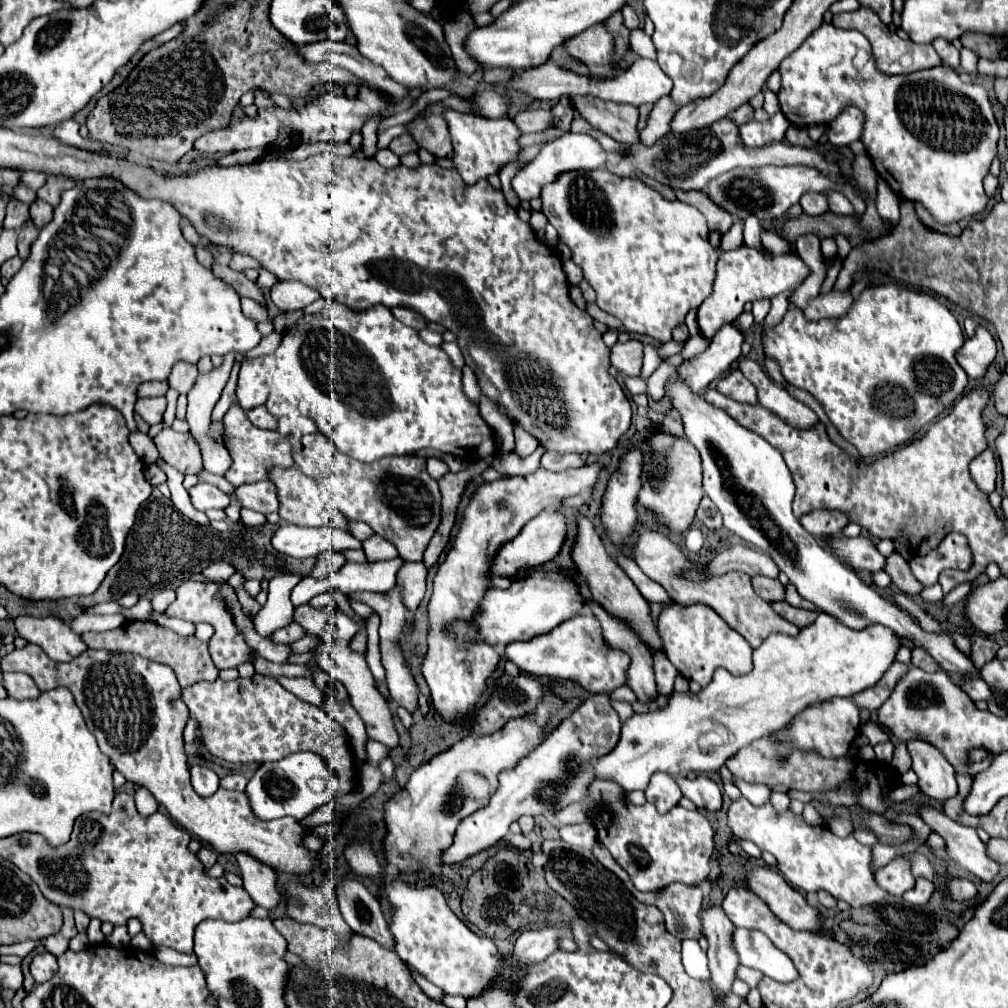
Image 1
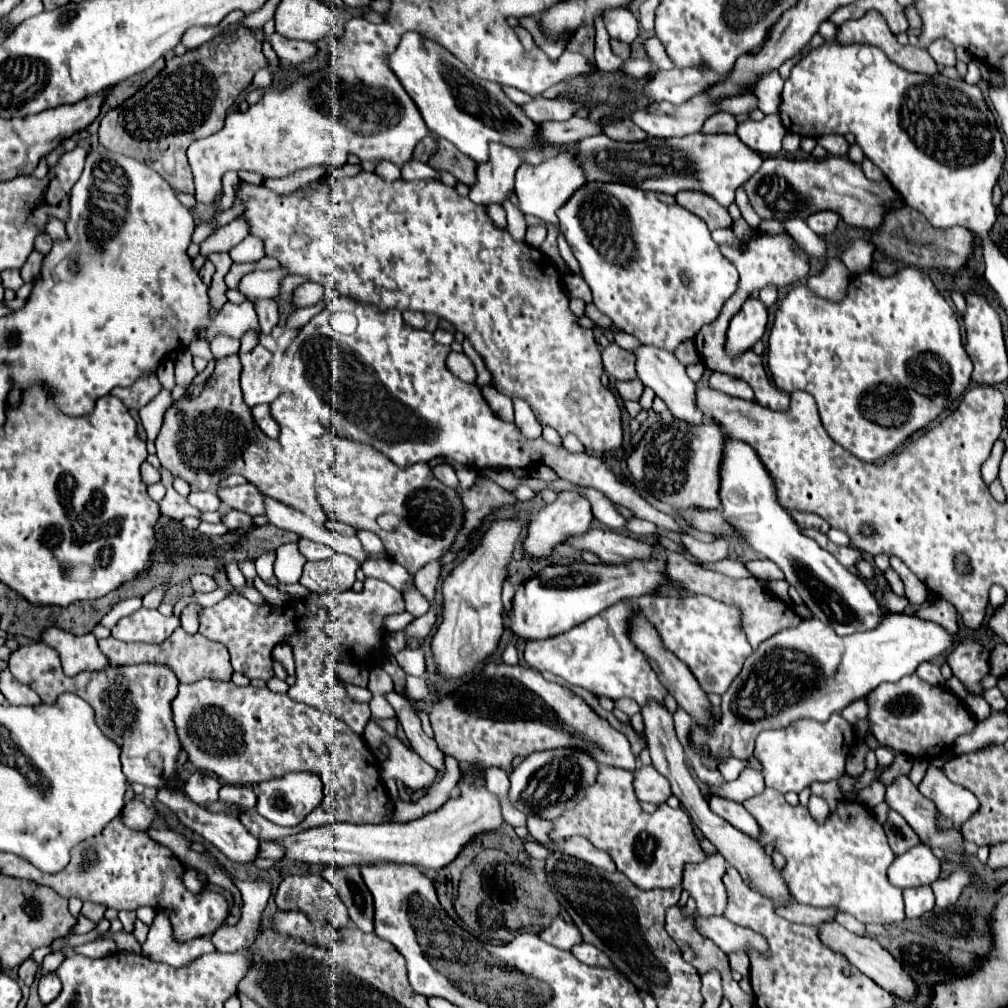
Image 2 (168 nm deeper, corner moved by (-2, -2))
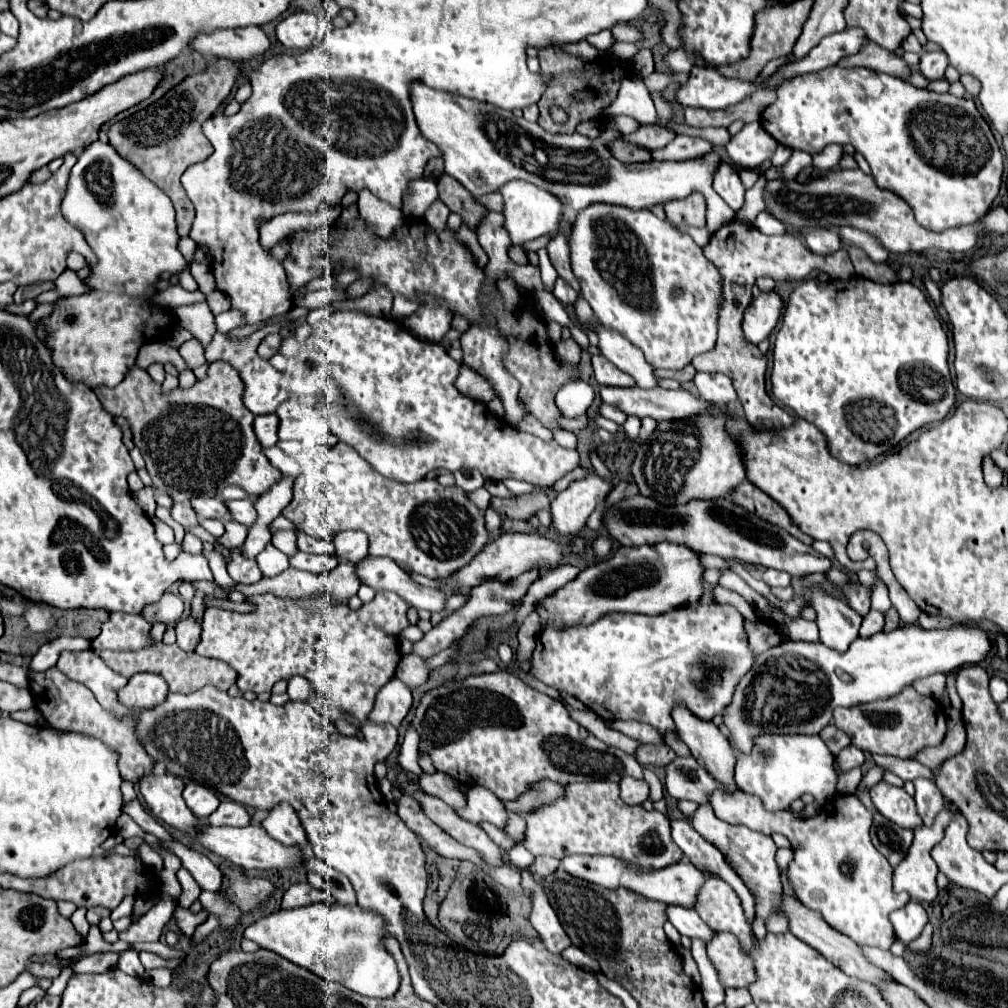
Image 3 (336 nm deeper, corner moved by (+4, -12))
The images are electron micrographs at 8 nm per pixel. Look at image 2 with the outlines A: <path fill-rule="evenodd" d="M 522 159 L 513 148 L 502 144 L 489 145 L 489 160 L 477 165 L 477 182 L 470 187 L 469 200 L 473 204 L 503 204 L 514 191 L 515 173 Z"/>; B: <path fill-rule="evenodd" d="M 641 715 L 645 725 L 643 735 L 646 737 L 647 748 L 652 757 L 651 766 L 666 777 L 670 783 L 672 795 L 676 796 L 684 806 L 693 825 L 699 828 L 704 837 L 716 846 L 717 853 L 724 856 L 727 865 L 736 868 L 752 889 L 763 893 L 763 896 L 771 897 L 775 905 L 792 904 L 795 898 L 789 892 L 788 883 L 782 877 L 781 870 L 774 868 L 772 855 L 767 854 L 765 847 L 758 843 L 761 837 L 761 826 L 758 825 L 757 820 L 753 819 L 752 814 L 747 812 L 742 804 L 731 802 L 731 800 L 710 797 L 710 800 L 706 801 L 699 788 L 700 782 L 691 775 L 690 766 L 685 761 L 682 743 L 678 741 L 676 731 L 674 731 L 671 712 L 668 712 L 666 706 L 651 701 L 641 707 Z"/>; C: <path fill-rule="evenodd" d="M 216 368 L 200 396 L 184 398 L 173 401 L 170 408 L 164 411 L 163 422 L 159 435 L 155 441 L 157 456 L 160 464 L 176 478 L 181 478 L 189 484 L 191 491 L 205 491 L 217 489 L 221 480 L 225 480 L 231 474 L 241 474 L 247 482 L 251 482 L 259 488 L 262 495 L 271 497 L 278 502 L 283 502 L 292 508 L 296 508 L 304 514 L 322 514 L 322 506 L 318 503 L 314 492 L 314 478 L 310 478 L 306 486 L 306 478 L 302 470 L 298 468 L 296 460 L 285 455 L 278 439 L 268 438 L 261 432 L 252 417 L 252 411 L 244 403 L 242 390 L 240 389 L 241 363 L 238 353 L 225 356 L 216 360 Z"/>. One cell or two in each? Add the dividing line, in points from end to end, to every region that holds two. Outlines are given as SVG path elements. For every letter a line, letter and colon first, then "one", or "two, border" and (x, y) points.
A: one
B: two, border (708, 802), (708, 806), (714, 813), (757, 841)
C: one

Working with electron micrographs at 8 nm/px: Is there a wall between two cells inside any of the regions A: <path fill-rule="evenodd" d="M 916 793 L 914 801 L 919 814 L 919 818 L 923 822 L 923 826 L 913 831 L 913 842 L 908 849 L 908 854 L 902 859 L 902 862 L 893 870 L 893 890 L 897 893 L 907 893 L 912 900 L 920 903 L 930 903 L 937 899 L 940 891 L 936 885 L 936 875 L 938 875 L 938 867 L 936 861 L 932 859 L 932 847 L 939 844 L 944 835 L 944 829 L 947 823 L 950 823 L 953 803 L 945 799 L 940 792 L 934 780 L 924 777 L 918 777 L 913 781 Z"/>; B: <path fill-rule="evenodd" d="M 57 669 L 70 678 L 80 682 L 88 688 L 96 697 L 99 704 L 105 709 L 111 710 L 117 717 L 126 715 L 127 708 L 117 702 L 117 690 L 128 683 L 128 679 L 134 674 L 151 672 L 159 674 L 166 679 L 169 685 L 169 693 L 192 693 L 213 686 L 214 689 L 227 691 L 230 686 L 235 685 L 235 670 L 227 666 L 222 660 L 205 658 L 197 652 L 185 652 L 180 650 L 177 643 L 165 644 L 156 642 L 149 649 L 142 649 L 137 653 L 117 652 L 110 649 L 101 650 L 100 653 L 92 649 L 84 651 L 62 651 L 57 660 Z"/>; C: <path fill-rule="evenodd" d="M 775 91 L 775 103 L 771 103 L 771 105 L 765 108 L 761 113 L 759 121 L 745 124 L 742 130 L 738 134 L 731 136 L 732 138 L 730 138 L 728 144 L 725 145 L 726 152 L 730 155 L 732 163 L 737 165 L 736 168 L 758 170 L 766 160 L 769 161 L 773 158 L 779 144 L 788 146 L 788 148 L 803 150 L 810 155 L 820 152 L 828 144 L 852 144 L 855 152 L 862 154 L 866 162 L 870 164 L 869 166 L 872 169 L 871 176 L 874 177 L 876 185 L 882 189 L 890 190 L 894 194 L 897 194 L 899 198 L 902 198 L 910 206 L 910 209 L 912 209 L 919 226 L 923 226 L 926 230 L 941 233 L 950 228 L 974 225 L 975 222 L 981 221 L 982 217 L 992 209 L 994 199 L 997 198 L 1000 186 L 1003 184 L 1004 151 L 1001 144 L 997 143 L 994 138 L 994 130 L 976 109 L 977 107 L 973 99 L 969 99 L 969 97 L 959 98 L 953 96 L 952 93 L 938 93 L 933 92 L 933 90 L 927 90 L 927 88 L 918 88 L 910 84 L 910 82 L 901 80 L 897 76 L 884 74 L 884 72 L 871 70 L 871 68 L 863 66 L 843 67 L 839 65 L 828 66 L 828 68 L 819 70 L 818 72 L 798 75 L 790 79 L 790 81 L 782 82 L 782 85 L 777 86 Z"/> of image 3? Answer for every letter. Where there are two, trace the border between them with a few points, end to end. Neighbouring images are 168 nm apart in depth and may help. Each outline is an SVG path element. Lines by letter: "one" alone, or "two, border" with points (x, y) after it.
A: two, border (947, 801), (947, 809), (943, 810), (931, 825), (923, 825)
B: two, border (99, 653), (99, 657), (113, 671), (127, 679)
C: two, border (759, 120), (761, 126), (779, 143)

